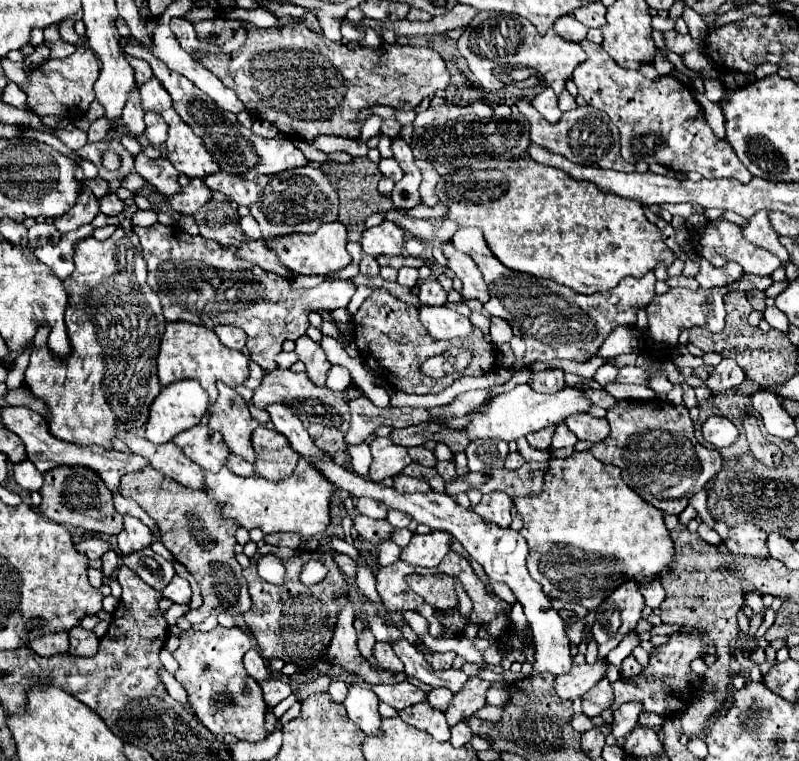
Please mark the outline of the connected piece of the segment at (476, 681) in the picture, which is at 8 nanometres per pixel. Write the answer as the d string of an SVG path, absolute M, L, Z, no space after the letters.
M471 677L467 687L463 687L457 695L453 695L445 715L449 727L453 727L459 721L465 721L467 717L475 715L485 705L485 691L489 689L489 681L481 681L479 677Z

